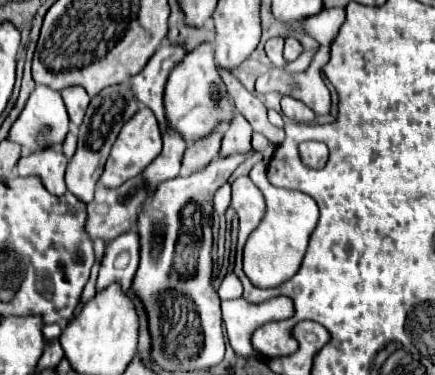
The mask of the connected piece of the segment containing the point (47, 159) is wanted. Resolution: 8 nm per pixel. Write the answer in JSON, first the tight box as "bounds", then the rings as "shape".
{"bounds":[18,149,68,195],"shape":[[[44,149],[40,153],[30,153],[24,159],[18,161],[18,175],[38,175],[42,179],[42,185],[52,195],[64,195],[66,183],[64,183],[64,171],[66,171],[68,159],[62,153],[56,153],[54,149]]]}

